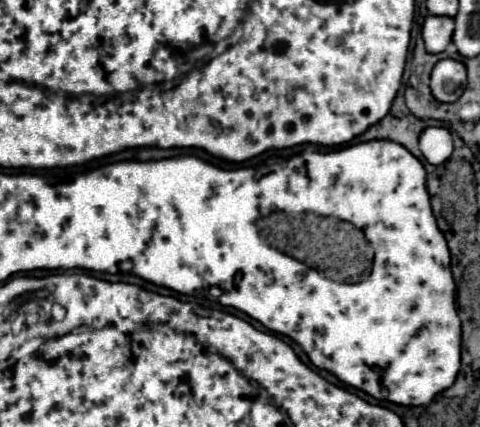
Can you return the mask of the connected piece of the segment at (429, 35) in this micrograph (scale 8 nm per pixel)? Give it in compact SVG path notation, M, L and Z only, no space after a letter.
M428 16L422 26L422 38L430 54L440 54L452 42L454 20L446 16Z

